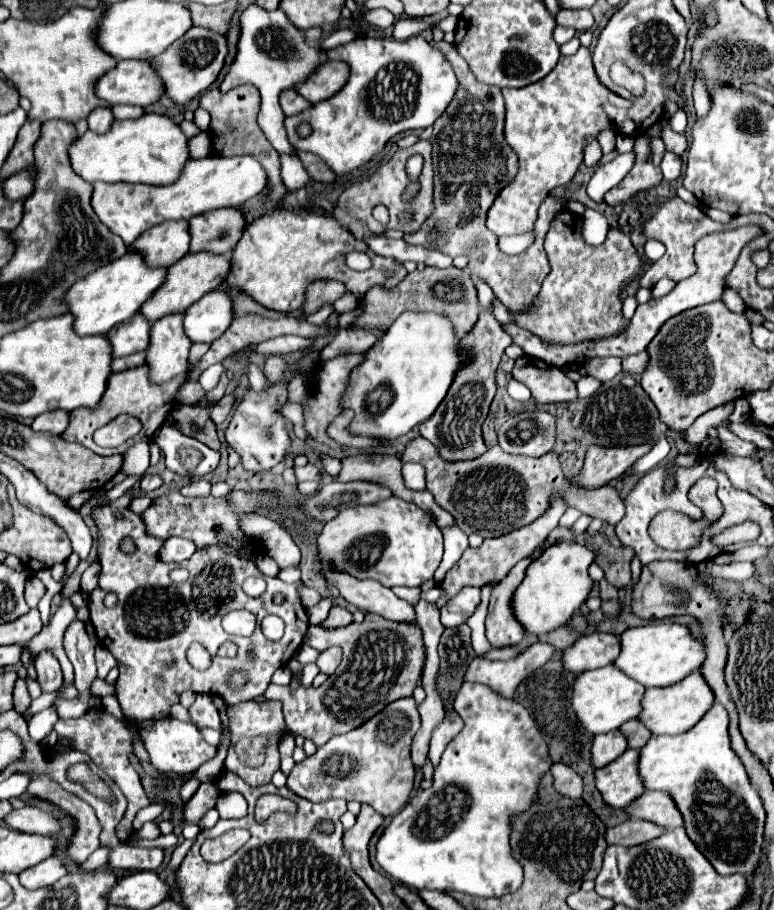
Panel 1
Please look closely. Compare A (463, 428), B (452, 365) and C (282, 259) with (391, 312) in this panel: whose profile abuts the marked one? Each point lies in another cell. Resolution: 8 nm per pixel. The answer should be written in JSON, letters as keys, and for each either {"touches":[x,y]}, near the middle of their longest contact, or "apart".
{"A":{"touches":[473,325]},"B":{"touches":[429,311]},"C":{"touches":[384,286]}}

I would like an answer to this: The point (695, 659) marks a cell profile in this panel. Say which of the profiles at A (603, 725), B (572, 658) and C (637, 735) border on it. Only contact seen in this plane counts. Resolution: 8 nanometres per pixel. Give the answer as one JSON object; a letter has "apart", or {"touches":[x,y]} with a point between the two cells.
{"A":{"touches":[629,676]},"B":{"touches":[619,651]},"C":"apart"}

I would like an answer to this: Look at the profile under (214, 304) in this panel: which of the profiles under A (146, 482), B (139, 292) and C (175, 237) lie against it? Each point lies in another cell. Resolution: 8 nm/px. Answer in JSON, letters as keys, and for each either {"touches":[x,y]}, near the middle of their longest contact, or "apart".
{"A":"apart","B":"apart","C":"apart"}

